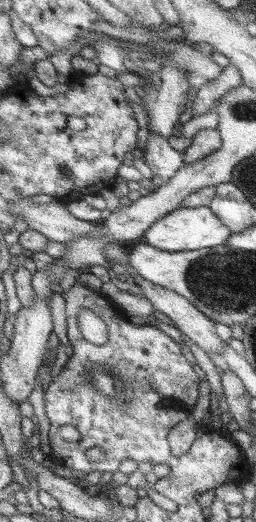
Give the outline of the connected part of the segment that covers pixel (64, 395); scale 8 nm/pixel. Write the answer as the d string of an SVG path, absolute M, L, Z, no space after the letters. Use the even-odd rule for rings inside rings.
M77 282L61 298L65 302L71 358L67 358L61 374L51 380L43 394L49 420L49 456L63 468L83 474L99 472L107 478L119 472L123 458L131 458L137 464L149 462L151 466L167 464L167 460L175 464L175 456L169 454L167 434L189 416L199 394L199 380L189 362L185 362L179 344L155 326L139 328L129 324L107 298ZM83 308L89 308L103 320L107 328L105 344L93 346L79 336L75 318ZM59 426L73 426L79 434L73 434L75 438L59 434ZM95 446L103 450L103 460L87 462L85 450Z

